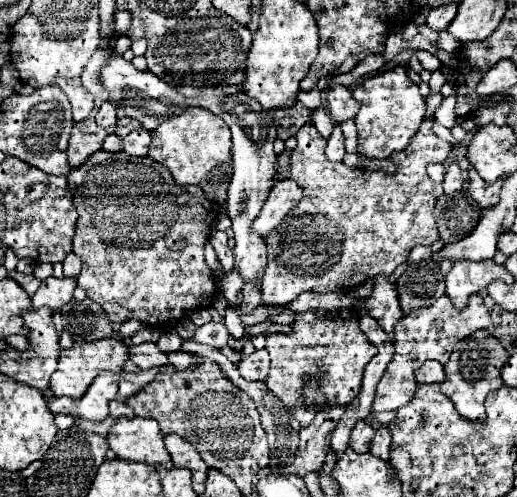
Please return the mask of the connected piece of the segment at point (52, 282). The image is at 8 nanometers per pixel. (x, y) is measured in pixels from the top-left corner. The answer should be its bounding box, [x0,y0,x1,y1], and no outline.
[33,277,77,311]

